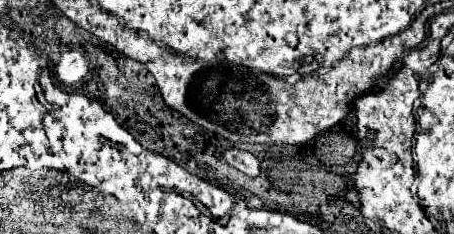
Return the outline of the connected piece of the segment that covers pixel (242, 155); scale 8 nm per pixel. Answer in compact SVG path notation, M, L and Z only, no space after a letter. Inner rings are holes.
M228 148L224 152L224 158L230 166L238 168L240 172L248 174L248 176L258 176L260 174L260 162L254 154L246 152L246 150L240 150L240 148Z

